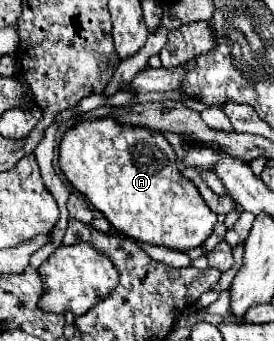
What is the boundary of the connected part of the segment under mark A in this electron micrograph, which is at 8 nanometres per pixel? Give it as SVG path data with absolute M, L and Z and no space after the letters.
M113 118L81 120L67 128L61 138L59 168L65 178L93 204L93 208L97 208L109 220L115 230L133 240L185 252L201 246L215 228L217 214L211 212L211 208L205 204L197 186L179 172L177 154L159 132L123 126Z

